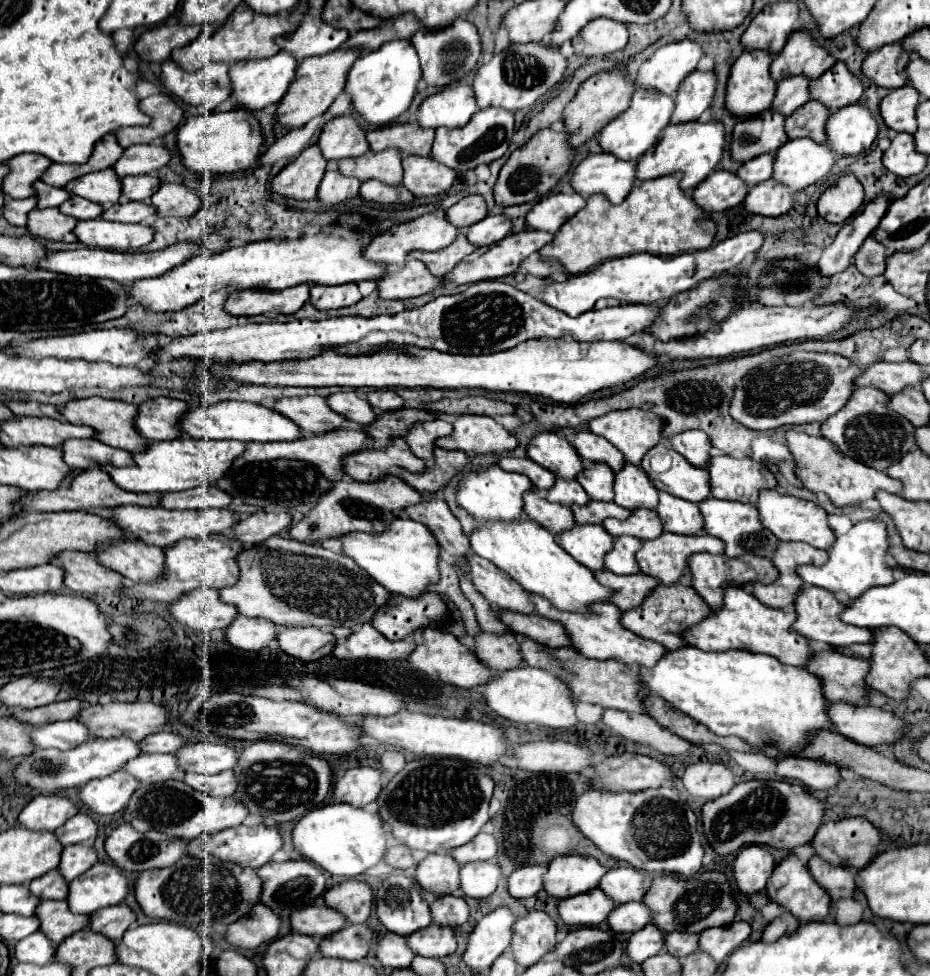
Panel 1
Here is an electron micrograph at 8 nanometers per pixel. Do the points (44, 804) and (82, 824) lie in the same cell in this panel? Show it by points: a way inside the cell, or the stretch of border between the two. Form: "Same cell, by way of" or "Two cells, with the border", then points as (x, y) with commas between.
Two cells, with the border (54, 832), (81, 810)

